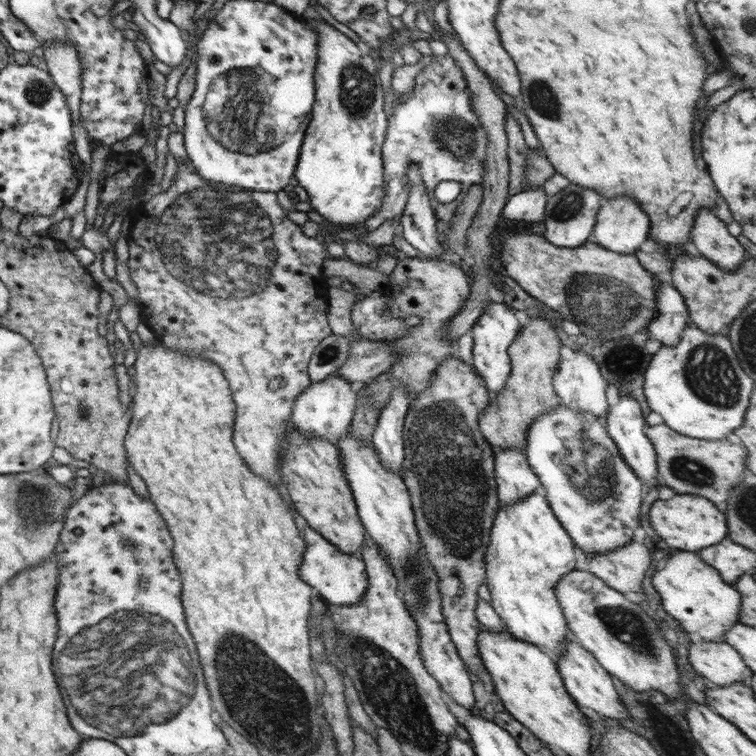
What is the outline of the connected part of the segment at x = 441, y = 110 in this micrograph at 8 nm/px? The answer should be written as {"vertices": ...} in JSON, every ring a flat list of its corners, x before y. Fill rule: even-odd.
{"vertices":[[433,55,432,62,422,67,416,75,415,87,410,94,394,97,394,113,388,119,388,128,382,158,384,160,385,197,381,207,369,219,364,222,364,231,373,231,385,220,394,218,401,220,409,193,409,178,407,170,410,165,418,165,423,176,431,207,434,209,436,218,442,219,450,226,451,218,455,217,456,207,462,202,464,195,473,184,482,184,486,157,486,145,488,139,480,120,471,106,471,92,467,89,467,82,463,72,458,68,457,62,449,55],[448,180,458,182,461,186,459,195,450,203,440,203,434,197,434,188,440,182]]}

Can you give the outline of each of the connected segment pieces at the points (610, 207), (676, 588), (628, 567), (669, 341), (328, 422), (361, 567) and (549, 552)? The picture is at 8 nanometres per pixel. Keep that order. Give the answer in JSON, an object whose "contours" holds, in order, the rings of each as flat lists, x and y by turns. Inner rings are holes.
{"contours":[[[634,198,605,199,597,212,592,241,602,248,632,255,648,238,650,220]],[[675,549,664,562,664,566,656,568,653,573,652,586,659,592,664,610,679,621,688,633,699,634,704,641,718,641,724,638,725,632,733,624,740,621,741,594,732,584,724,582,718,570,706,564,697,553]],[[633,540,605,553,586,555,588,572,622,594,642,590,642,580,650,570,650,562,650,550]],[[665,281,655,290,657,317,648,324,647,330,662,346,678,346,682,331,691,322,683,296]],[[330,375,320,382,311,382,308,388,298,394,294,408,292,408,290,424,305,437,322,437,337,446,337,442,345,437,351,428,352,417,358,406,357,398,355,384,349,383,338,375]],[[308,525,302,528,302,535,305,540,305,551,299,568,299,577,331,606,357,605,363,601,369,586,365,562,354,555,343,553,335,544]],[[534,492,511,505,500,502,485,552,486,583,492,598,491,605,505,622,506,630,514,638,531,642,554,658,560,658,565,653,565,644,571,636,566,618,557,601,555,586,565,574,575,569,574,547,575,542,556,518,546,497]]]}

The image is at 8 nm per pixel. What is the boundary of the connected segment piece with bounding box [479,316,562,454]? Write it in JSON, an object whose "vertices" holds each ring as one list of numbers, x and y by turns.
{"vertices":[[523,317,522,328,518,338,514,339,509,348,510,378,501,392,496,393,482,410,479,416,479,430,484,438,500,449,520,449,525,454,527,430,538,416,552,412,561,404,558,394,554,392,554,374,558,364,562,362,560,349,562,342,550,325,548,319,542,317]]}

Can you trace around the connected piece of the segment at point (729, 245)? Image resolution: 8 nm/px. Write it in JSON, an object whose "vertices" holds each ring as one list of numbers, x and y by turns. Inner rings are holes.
{"vertices":[[700,210,692,228,692,244,703,257,720,269,736,270,747,256,744,247,730,234,727,224,712,210]]}

